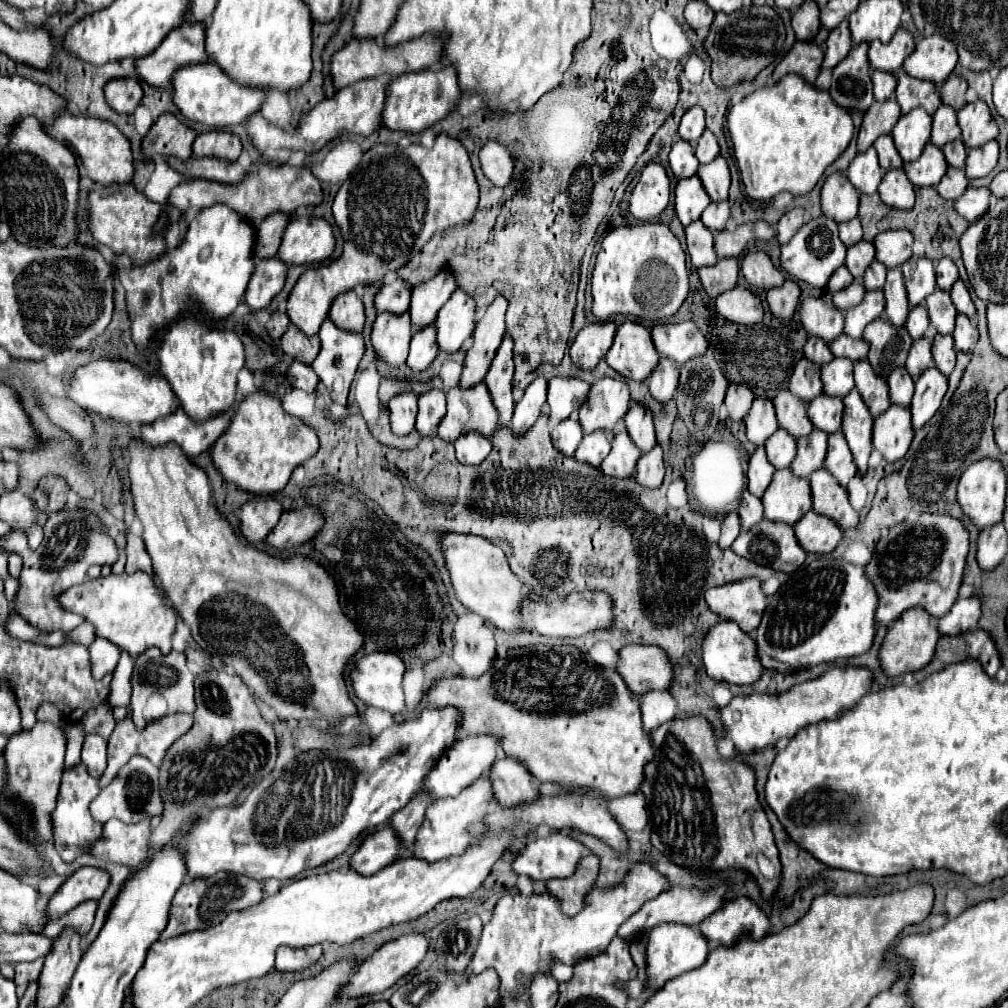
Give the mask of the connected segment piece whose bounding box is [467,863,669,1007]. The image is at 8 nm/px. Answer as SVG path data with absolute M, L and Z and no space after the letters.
M633 863L623 883L611 889L591 889L587 895L587 907L569 917L561 913L561 901L551 893L533 893L533 895L505 895L497 901L493 909L493 919L483 927L483 935L479 941L479 949L475 949L475 957L467 971L483 971L493 967L499 973L499 1001L497 1007L503 1007L505 997L517 997L521 991L521 983L517 981L517 973L523 973L527 981L533 979L537 971L549 971L547 959L559 957L563 963L573 965L577 959L595 957L617 937L619 927L641 909L641 905L653 897L657 897L663 889L669 887L669 879L649 863Z

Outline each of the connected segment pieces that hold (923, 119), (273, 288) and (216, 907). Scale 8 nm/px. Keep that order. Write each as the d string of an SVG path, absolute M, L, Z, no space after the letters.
M921 107L913 109L907 115L901 115L891 135L903 161L915 161L921 157L925 145L931 139L931 125L931 115Z
M279 257L271 259L257 259L255 271L247 285L245 303L257 311L269 305L269 301L283 289L289 265L283 263Z
M219 871L213 877L193 879L189 883L183 883L173 897L173 905L171 905L171 913L169 913L171 921L177 921L175 935L181 935L181 933L193 931L193 929L203 929L203 927L207 927L209 921L221 921L231 911L241 911L241 909L247 909L247 907L259 903L263 899L263 895L265 895L263 881L255 881L245 875L233 875L227 871Z

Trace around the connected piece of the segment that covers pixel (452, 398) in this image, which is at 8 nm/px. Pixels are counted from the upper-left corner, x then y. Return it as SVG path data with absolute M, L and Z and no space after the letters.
M485 383L469 389L455 385L447 393L447 413L439 423L439 437L445 441L455 441L471 429L479 429L479 433L491 437L497 427L497 417L497 409Z

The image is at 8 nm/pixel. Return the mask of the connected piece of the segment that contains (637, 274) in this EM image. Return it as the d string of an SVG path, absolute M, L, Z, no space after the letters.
M641 223L641 225L623 225L611 229L603 241L595 259L595 269L591 277L591 295L593 295L593 315L601 321L623 313L635 315L641 321L665 321L673 317L689 293L689 273L685 267L685 251L679 239L671 233L665 223Z

